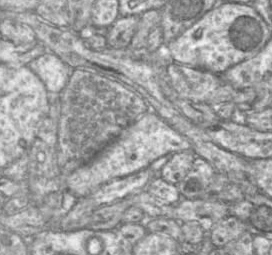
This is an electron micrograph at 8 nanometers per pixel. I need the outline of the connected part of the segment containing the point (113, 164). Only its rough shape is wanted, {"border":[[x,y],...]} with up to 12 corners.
{"border":[[149,109],[66,179],[75,199],[191,150]]}

